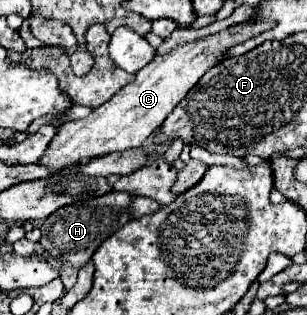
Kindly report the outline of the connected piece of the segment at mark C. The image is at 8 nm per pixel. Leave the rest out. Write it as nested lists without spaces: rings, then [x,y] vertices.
[[[255,18],[243,24],[235,24],[217,34],[211,34],[203,40],[177,46],[167,56],[157,56],[135,74],[135,80],[131,84],[115,92],[111,100],[107,100],[103,106],[97,106],[87,118],[61,124],[57,136],[51,140],[45,156],[39,162],[49,164],[53,172],[59,172],[77,162],[85,162],[91,156],[105,156],[109,152],[139,148],[147,140],[147,136],[163,124],[167,114],[183,100],[183,96],[199,82],[199,78],[223,60],[221,54],[225,54],[229,46],[235,46],[237,42],[257,36],[265,32],[269,26],[273,26],[273,22],[257,22]]]

